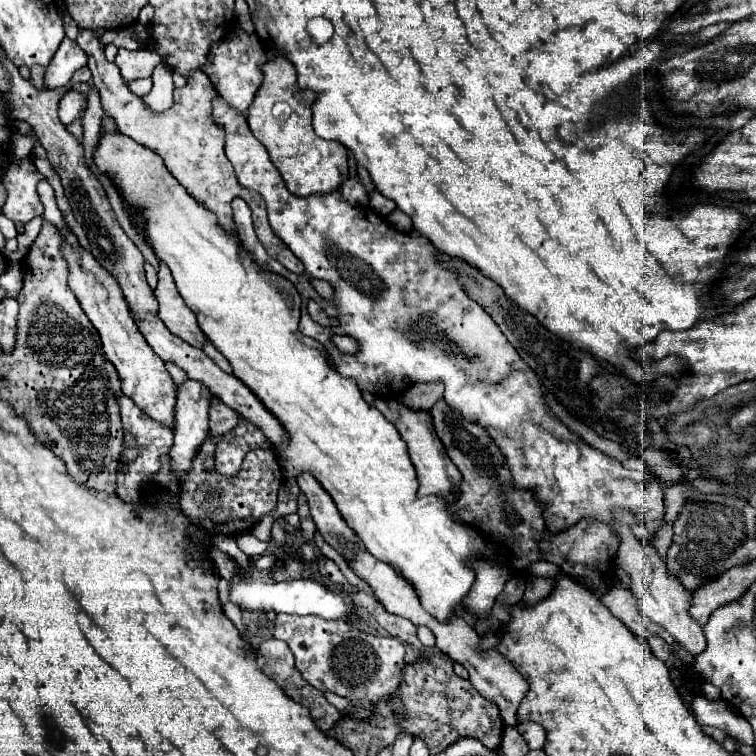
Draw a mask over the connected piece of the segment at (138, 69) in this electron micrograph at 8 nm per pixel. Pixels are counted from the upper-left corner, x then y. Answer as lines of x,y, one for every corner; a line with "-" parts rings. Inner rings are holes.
120,48
116,56
116,66
120,68
120,74
126,82
134,78
150,78
154,66
161,62
162,56
158,56
154,50
148,50
148,48
142,48
136,52

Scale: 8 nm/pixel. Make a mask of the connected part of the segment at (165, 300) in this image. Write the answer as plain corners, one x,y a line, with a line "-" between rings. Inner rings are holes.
160,262
160,268
158,268
158,286
156,286
154,294
160,302
158,316
166,324
166,328
174,336
188,342
190,346
202,348
204,346
204,332
200,330
198,320
192,314
192,310
182,300
178,288
174,284
172,272
168,270
168,266
164,262

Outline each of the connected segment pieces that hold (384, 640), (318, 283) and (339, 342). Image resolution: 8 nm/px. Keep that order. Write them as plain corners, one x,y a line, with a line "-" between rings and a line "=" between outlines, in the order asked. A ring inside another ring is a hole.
292,614
276,616
272,636
284,640
290,646
296,658
296,668
300,670
304,680
314,688
318,688
320,692
336,692
338,696
344,696
350,702
358,698
366,698
372,704
378,704
382,698
390,698
402,684
400,680
406,666
404,662
406,652
404,652
404,644
394,636
374,636
348,626
346,620
324,620
318,616
292,616
=
312,280
312,284
314,284
316,292
318,292
326,302
334,302
334,288
332,288
328,282
324,282
324,280
=
336,334
336,336
332,336
332,342
334,342
334,346
336,348
340,348
340,352
344,352
344,354
356,354
358,352
358,348
360,348
360,344
354,340
354,338
350,338
350,336
340,336
340,334

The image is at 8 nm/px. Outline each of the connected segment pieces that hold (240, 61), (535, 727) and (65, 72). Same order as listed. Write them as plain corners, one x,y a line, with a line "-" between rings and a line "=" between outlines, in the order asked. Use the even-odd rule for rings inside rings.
242,28
230,32
214,50
210,56
210,62
204,66
204,72
212,80
216,92
224,96
224,100
238,112
248,112
248,106
252,104
260,84
262,84
262,66
266,64
268,56
260,44
260,38
256,34
248,34
=
524,722
524,724
518,724
516,728
520,730
520,734
524,736
524,740
528,742
528,746
532,750
540,750
544,746
544,742
546,742
546,730
540,724
536,724
536,722
=
64,38
56,56
52,58
52,64
46,68
46,74
44,74
46,88
66,86
72,74
82,66
86,66
86,62
88,62
86,52
74,40

